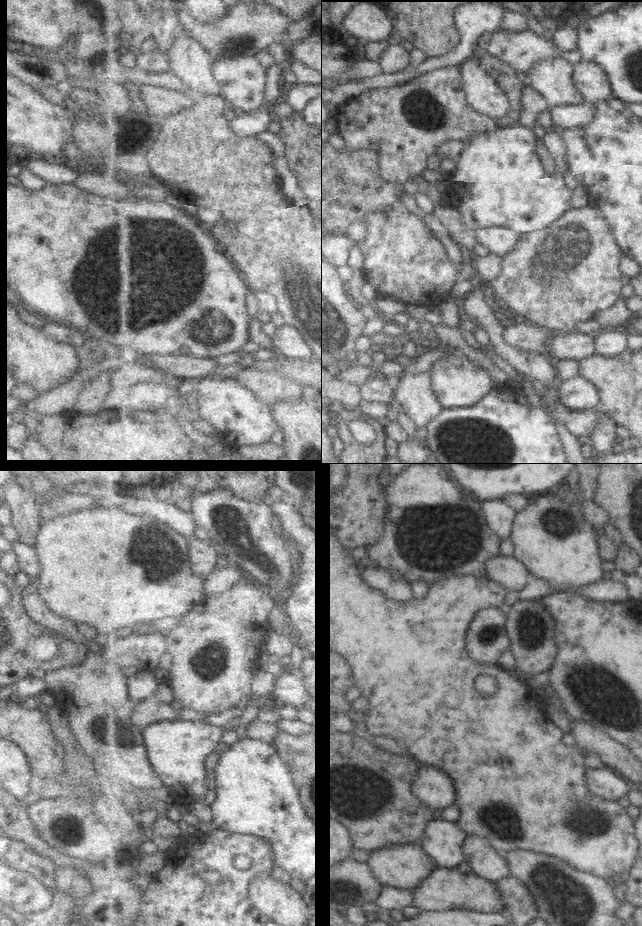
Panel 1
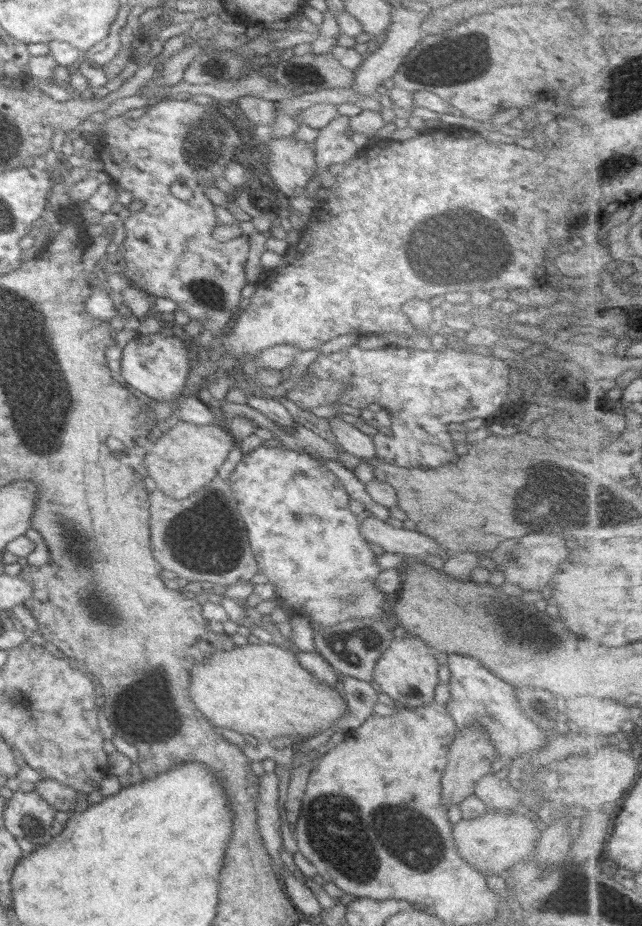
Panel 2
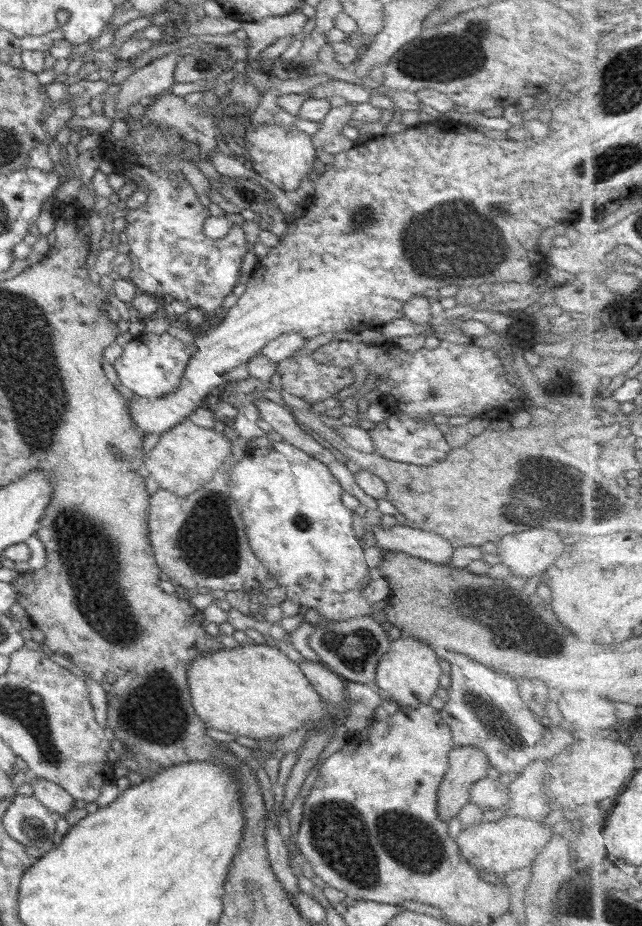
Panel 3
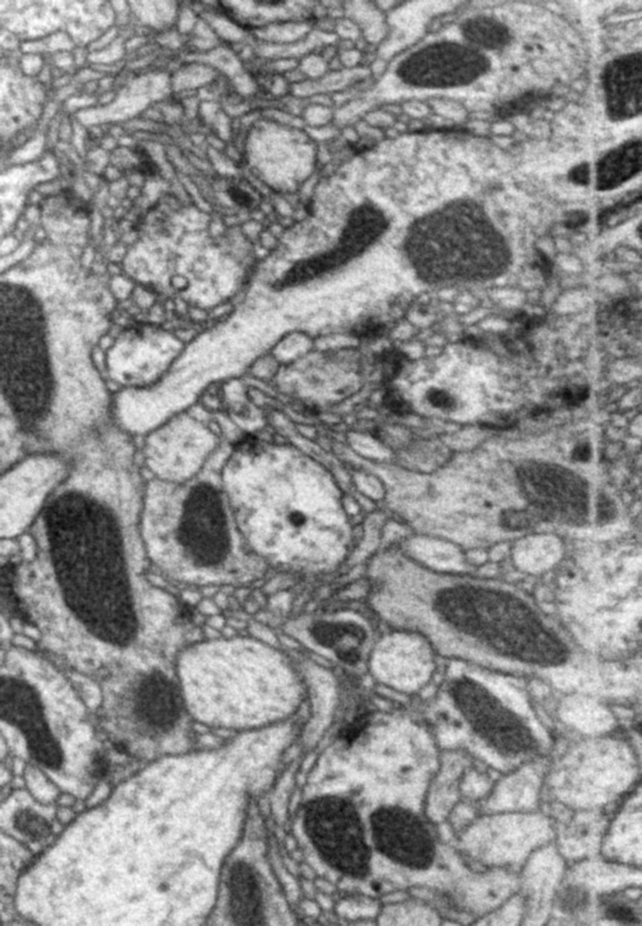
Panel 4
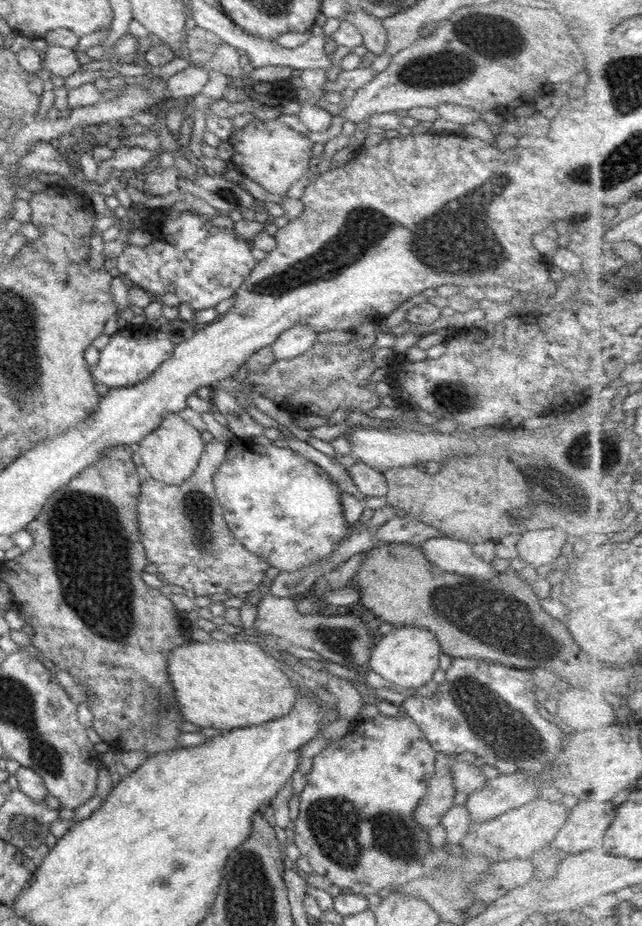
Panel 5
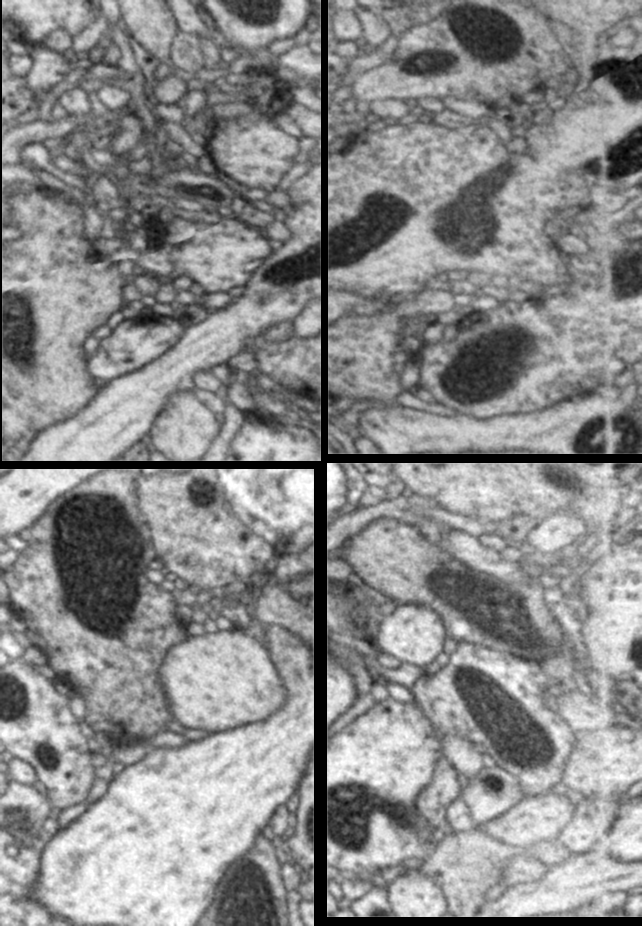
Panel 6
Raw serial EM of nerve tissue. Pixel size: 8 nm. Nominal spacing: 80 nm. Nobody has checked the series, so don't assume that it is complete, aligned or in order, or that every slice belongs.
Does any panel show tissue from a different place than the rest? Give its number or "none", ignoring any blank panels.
1

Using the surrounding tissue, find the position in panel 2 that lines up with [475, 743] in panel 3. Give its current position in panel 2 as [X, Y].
[471, 738]

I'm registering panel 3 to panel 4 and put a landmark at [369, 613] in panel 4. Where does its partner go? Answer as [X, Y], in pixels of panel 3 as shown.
[373, 618]

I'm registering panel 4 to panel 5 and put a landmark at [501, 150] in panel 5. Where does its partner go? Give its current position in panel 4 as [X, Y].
[500, 149]

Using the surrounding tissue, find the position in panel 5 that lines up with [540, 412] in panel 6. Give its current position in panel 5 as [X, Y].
[527, 426]

